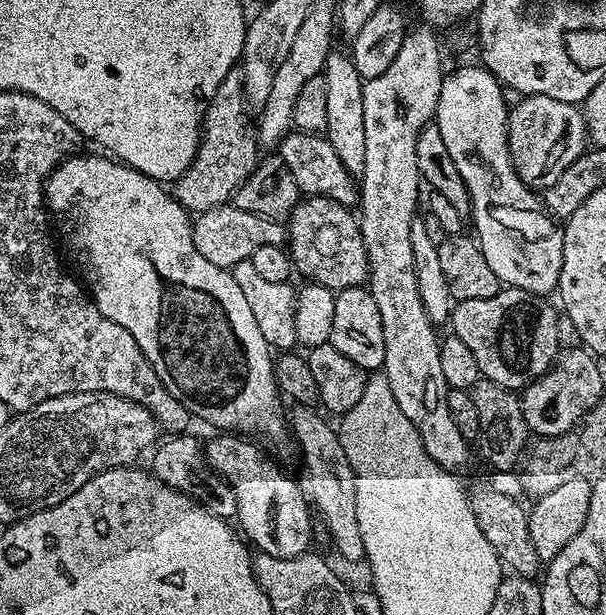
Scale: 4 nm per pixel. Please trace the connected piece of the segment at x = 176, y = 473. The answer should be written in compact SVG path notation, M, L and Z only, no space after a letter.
M173 433L162 438L152 448L152 455L151 473L160 483L191 497L199 505L215 513L215 517L226 521L236 520L235 489L231 489L231 485L223 476L209 468L202 440L197 440L193 433Z

